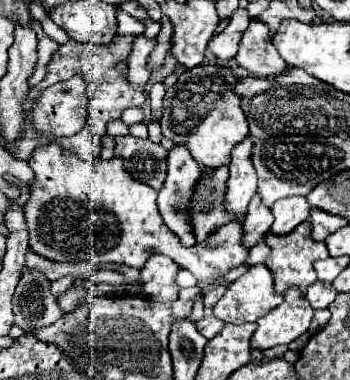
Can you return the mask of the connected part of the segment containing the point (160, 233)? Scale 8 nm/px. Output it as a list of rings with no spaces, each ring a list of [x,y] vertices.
[[[50,142],[46,146],[40,146],[34,150],[32,158],[28,160],[28,166],[34,170],[36,182],[32,182],[30,198],[24,204],[24,214],[28,222],[28,236],[30,236],[30,248],[56,262],[92,262],[92,264],[106,264],[106,262],[118,262],[134,268],[142,268],[150,254],[160,252],[170,256],[178,266],[190,270],[198,282],[204,282],[208,278],[222,278],[232,268],[246,262],[250,250],[242,244],[242,222],[230,222],[216,230],[206,242],[196,244],[192,248],[184,248],[180,240],[164,226],[160,218],[160,210],[156,210],[156,190],[152,186],[144,186],[144,182],[136,182],[126,170],[120,158],[102,160],[96,158],[92,162],[76,158],[72,150],[64,150],[60,144]]]

